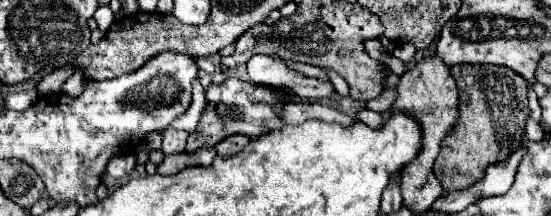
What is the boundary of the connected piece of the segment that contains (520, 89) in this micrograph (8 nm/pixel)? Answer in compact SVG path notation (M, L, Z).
M452 65L452 73L460 91L460 121L454 125L452 133L440 145L440 155L434 163L436 179L448 193L470 189L470 185L474 185L476 181L480 181L480 177L484 177L484 169L488 165L506 161L522 145L526 135L524 131L526 119L530 117L528 109L530 83L518 77L516 71L500 65Z

